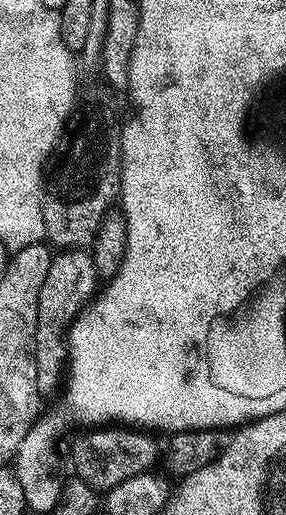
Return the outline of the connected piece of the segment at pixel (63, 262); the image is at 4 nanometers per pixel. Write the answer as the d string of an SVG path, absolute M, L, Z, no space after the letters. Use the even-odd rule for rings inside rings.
M80 250L53 255L50 270L46 270L46 279L42 282L42 291L38 293L38 326L34 351L41 393L54 391L59 386L60 379L65 379L66 361L70 356L69 329L97 295L96 284L98 285L98 277L91 255Z

